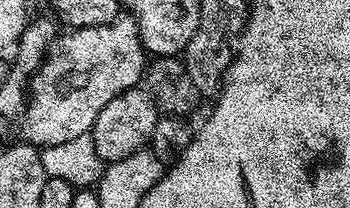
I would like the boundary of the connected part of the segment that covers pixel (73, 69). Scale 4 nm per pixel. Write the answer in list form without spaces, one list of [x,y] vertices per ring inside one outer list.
[[[119,17],[108,25],[75,27],[59,34],[47,51],[42,67],[32,77],[26,110],[20,116],[22,131],[26,134],[23,136],[33,147],[41,149],[61,145],[63,141],[73,141],[75,137],[90,134],[96,117],[100,117],[100,109],[104,109],[104,105],[108,105],[112,97],[143,82],[147,64],[148,52],[138,38],[136,21],[129,17]]]

